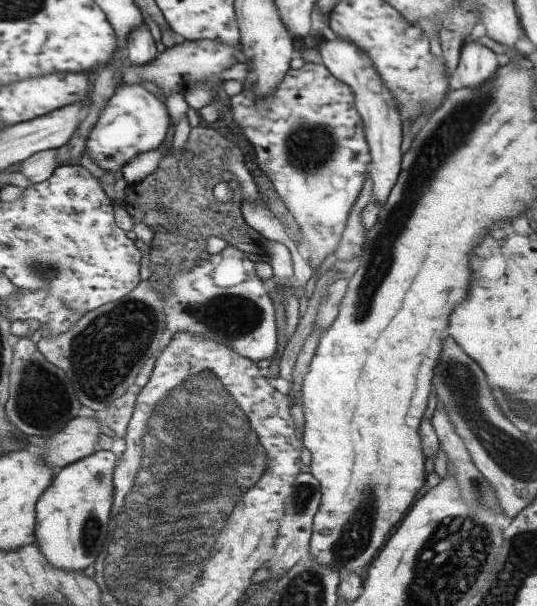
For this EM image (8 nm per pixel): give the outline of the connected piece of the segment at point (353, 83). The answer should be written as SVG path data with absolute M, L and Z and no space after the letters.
M331 34L323 38L323 48L321 48L323 64L335 78L347 83L354 91L355 106L363 118L365 136L367 136L369 154L371 154L372 164L369 164L369 170L371 170L372 202L382 206L397 185L399 172L402 172L401 132L403 130L401 130L399 106L397 106L391 90L387 90L386 83L379 76L379 72L375 70L371 58L365 56L365 52L361 52L361 48L357 48L351 42L339 40L339 38L335 38L335 40L329 40L329 38L335 38L335 35Z

